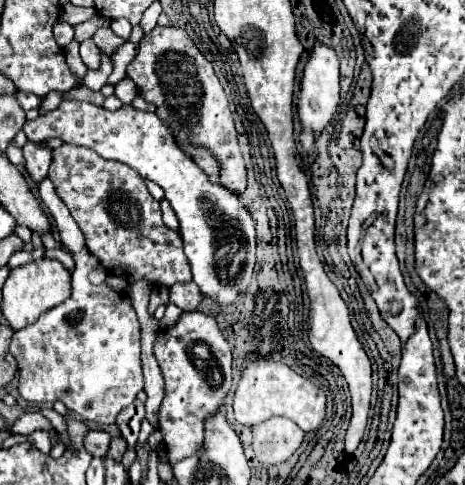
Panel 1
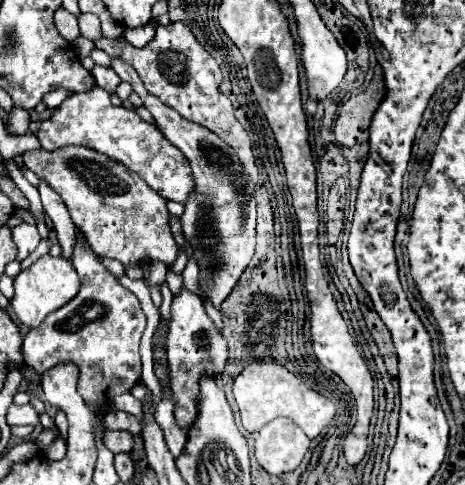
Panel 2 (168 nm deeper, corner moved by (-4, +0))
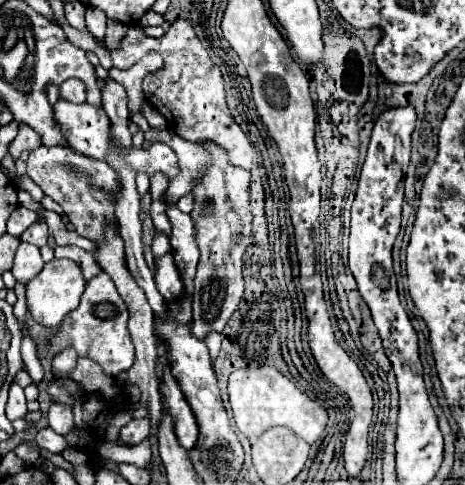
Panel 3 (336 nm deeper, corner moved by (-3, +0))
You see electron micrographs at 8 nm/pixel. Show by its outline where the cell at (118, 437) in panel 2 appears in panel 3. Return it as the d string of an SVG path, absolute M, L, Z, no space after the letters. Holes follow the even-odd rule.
M147 417L143 419L131 419L123 429L121 429L121 439L129 445L137 445L143 439L147 439L151 433L151 421Z

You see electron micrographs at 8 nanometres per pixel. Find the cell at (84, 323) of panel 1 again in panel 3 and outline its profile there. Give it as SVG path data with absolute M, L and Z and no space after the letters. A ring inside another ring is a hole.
M99 273L91 281L87 281L85 293L81 297L81 303L75 311L71 311L65 321L59 325L55 337L49 343L49 349L53 353L59 353L65 347L75 347L75 351L83 357L93 359L103 367L103 371L111 377L129 371L135 363L135 349L127 331L127 307L121 295L115 289L115 283L107 273Z

